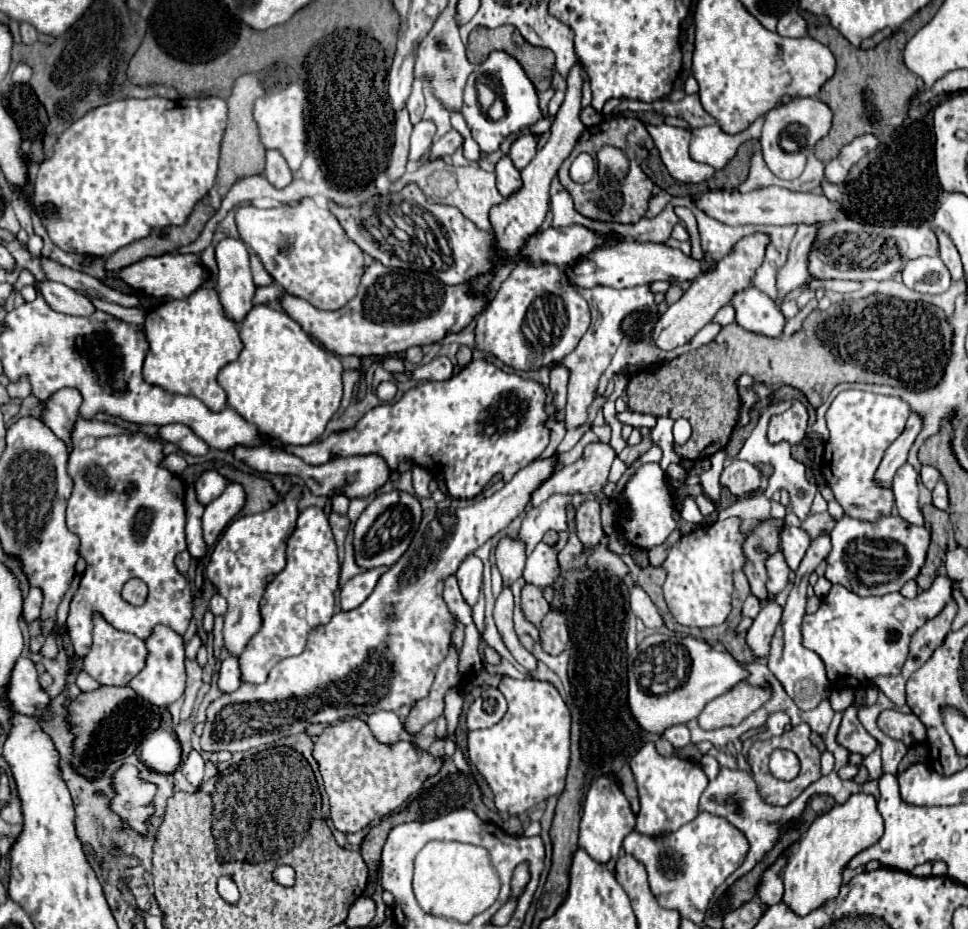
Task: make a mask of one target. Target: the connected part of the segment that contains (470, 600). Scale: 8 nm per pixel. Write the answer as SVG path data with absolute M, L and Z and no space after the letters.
M472 554L468 556L458 572L456 572L456 578L458 578L458 584L460 584L460 592L466 600L468 606L474 606L478 602L478 596L480 596L480 586L482 586L482 562Z

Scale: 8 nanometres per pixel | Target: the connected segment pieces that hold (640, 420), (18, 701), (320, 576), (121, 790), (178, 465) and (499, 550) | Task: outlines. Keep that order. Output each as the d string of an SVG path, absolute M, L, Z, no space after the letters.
M625 411L623 413L616 413L616 418L623 424L628 424L636 428L652 428L656 424L656 418L650 414Z
M18 658L10 680L2 688L4 696L10 702L10 708L18 714L36 716L50 704L48 694L38 684L38 672L34 668L34 662L30 658Z
M310 506L300 512L296 530L288 540L286 560L286 568L268 584L260 602L264 624L238 656L244 682L262 684L276 662L284 656L298 656L306 648L308 632L328 624L334 614L334 590L338 588L340 564L334 536L322 508Z
M122 766L114 774L116 798L112 800L112 808L138 832L146 832L146 816L152 814L150 800L156 792L156 786L140 780L138 770L134 766Z
M168 454L168 456L164 456L164 458L162 458L160 466L162 466L162 468L166 468L168 472L172 472L172 474L180 476L180 474L182 474L182 470L186 468L186 460L184 460L180 454Z
M504 536L496 546L496 566L504 582L514 582L526 566L526 544L518 536Z

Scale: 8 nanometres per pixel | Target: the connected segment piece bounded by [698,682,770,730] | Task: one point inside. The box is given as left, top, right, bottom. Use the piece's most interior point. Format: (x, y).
(730, 709)

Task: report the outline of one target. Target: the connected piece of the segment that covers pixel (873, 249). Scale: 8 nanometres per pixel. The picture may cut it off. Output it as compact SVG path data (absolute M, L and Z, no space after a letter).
M842 216L836 222L828 222L818 228L814 244L808 252L808 272L816 280L830 280L830 278L836 278L836 280L888 280L894 274L902 272L902 268L906 266L908 260L918 258L918 256L938 256L938 238L928 224L876 226L876 224L862 224L862 222Z

